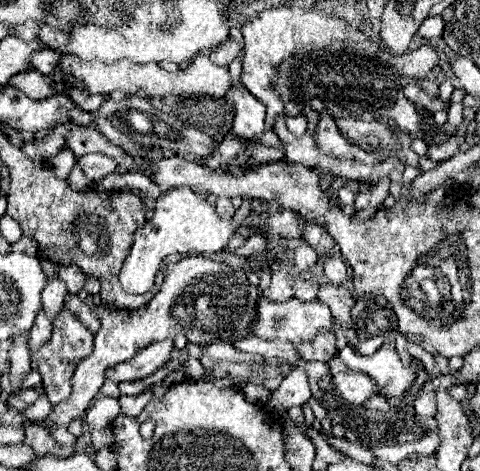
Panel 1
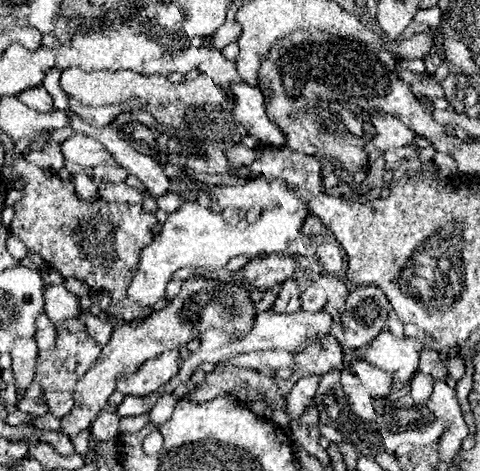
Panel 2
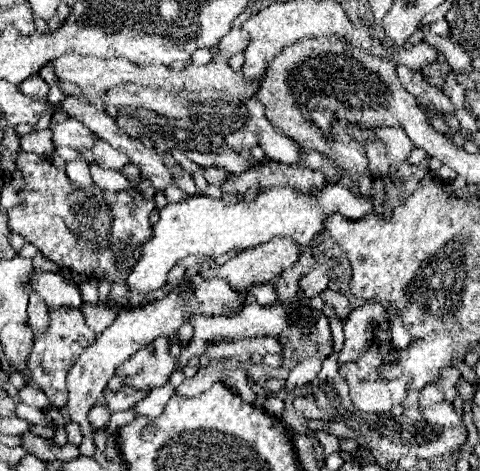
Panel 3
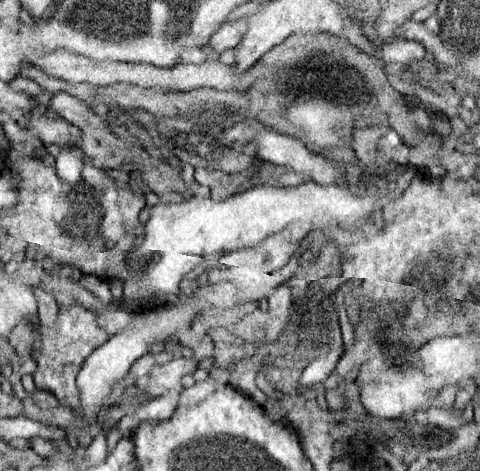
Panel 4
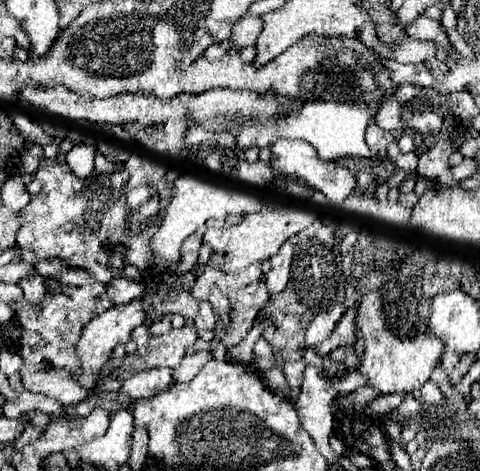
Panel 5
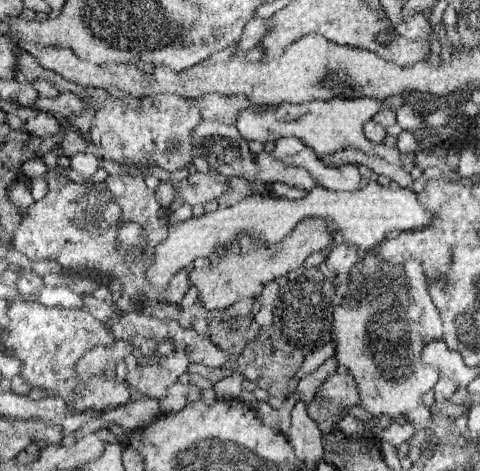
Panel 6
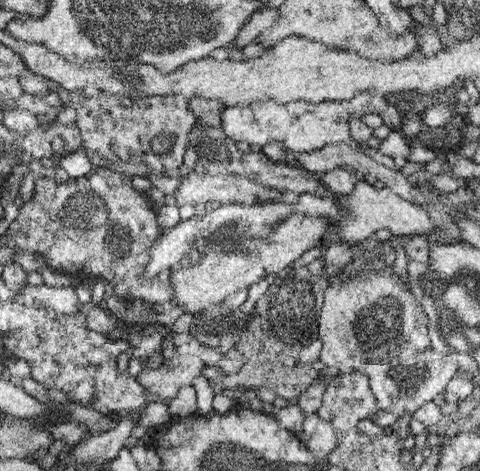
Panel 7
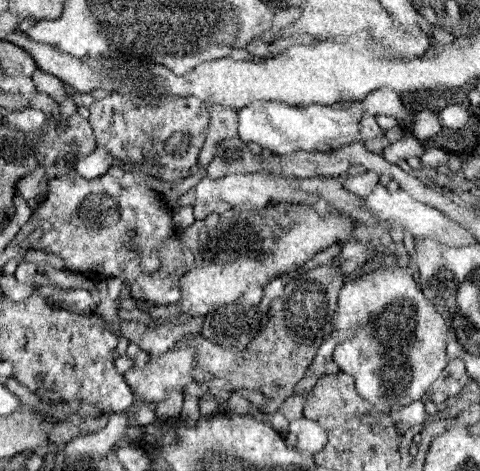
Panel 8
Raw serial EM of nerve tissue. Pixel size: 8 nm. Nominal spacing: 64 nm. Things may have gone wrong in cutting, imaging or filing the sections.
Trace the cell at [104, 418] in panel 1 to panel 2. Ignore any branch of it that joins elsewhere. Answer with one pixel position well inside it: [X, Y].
[107, 427]

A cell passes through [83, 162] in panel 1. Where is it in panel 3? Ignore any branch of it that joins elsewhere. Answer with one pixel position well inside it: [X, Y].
[111, 160]

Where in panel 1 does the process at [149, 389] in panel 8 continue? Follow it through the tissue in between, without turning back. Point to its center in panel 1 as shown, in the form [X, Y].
[150, 359]

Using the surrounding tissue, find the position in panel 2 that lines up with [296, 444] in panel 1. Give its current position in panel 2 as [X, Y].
[301, 456]

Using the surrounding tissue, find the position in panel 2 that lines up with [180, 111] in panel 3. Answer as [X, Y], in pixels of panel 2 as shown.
[185, 123]

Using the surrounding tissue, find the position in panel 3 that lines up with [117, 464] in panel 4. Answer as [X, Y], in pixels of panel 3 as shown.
[106, 462]

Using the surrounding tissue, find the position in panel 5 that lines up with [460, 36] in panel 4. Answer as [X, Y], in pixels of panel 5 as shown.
[473, 36]

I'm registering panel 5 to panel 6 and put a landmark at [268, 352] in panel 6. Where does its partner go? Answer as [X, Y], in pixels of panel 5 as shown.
[280, 314]

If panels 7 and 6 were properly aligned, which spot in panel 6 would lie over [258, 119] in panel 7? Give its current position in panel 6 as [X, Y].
[271, 120]

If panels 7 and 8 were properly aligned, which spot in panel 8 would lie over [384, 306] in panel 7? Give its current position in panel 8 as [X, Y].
[397, 307]

